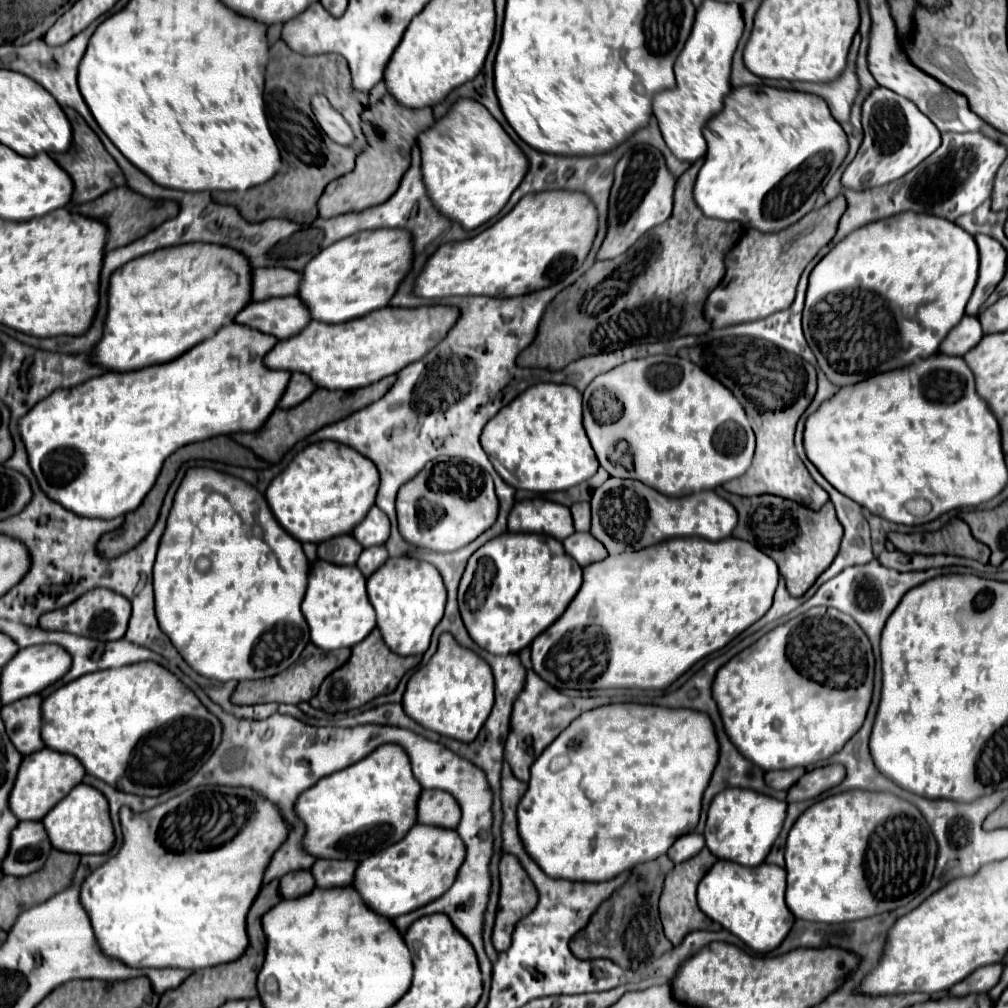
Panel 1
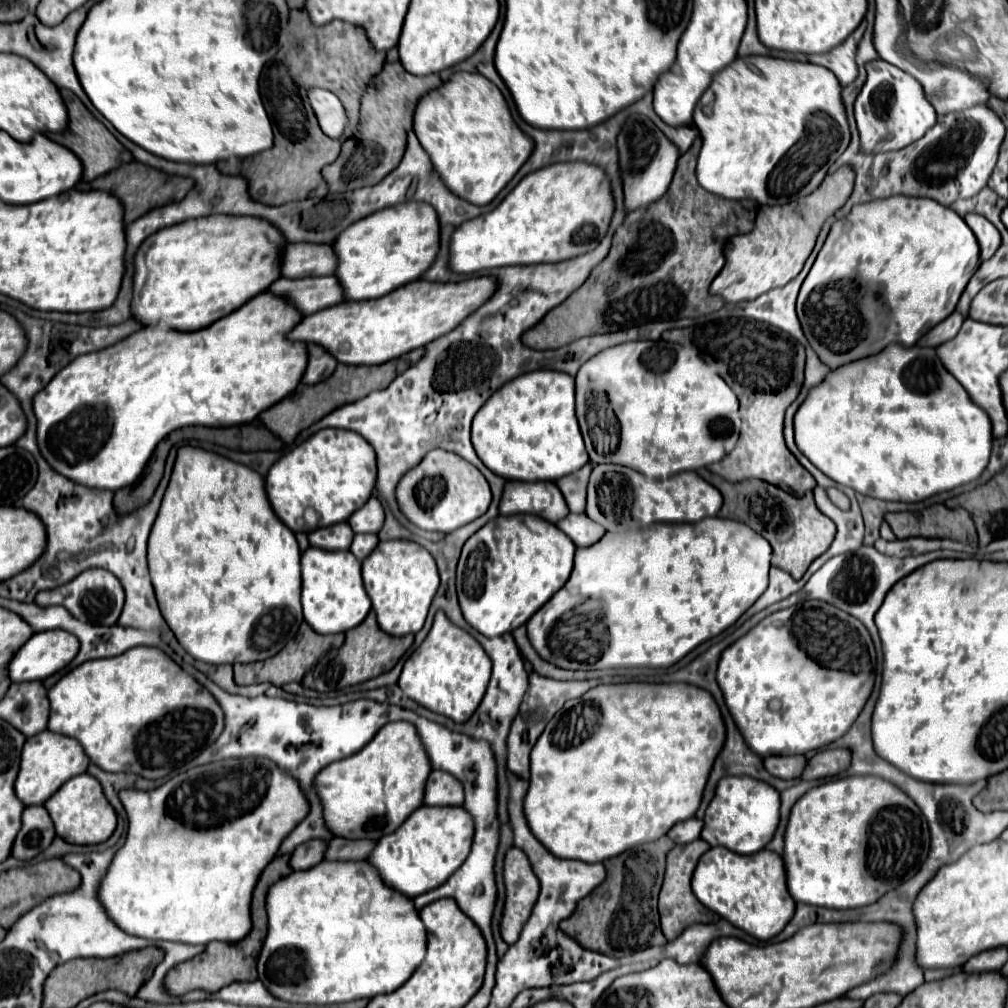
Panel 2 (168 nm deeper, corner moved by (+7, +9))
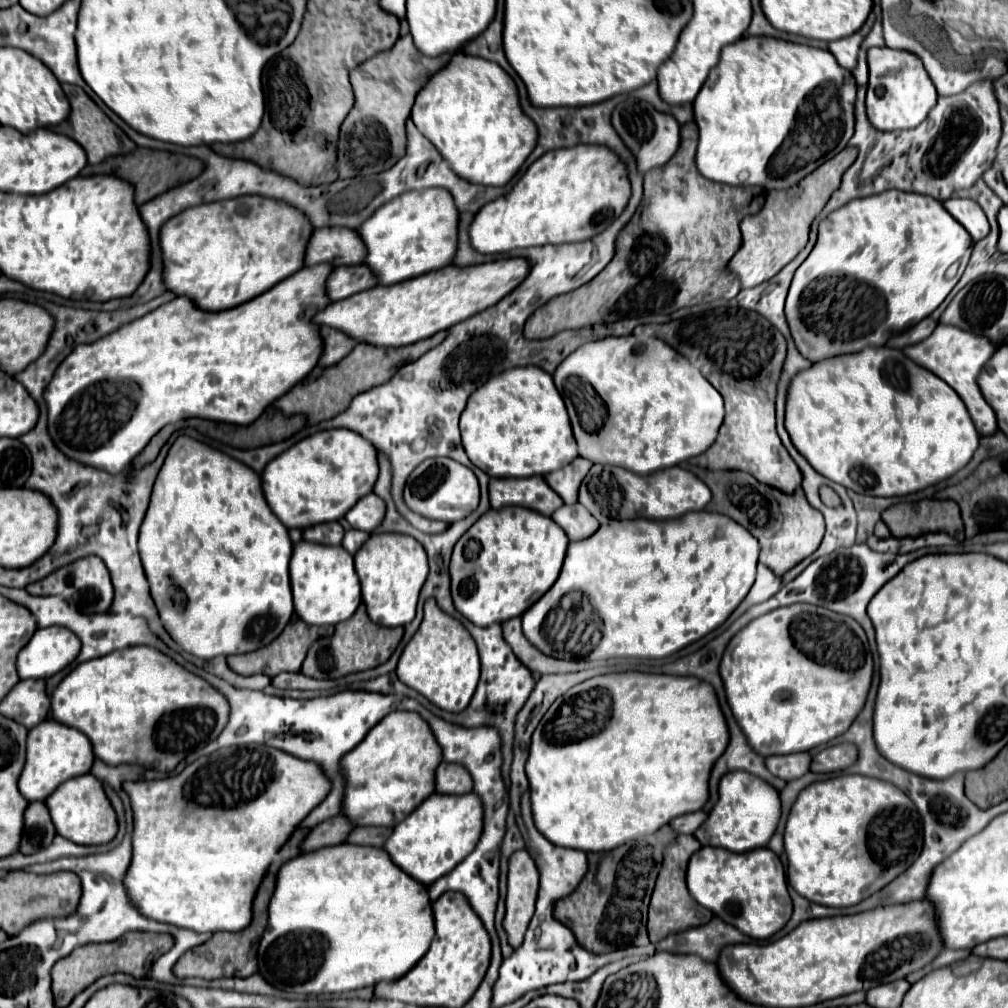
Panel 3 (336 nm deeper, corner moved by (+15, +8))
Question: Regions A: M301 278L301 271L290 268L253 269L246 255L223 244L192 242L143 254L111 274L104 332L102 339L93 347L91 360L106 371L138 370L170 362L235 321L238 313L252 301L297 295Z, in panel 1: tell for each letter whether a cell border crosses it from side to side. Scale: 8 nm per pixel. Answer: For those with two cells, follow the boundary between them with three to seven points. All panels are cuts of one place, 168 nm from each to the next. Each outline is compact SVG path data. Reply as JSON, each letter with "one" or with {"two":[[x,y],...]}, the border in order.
{"A":{"two":[[253,269],[251,288],[253,300]]}}

